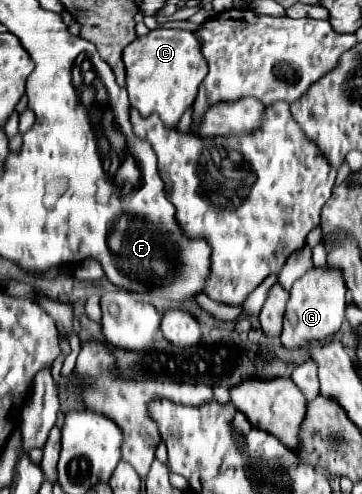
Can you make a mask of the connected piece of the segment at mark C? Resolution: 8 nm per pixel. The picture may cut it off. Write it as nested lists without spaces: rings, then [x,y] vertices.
[[[156,28],[146,36],[138,36],[124,50],[122,58],[126,64],[126,90],[132,108],[138,110],[140,116],[158,114],[168,128],[174,128],[182,114],[194,104],[198,86],[208,72],[208,64],[194,34],[178,28]]]

